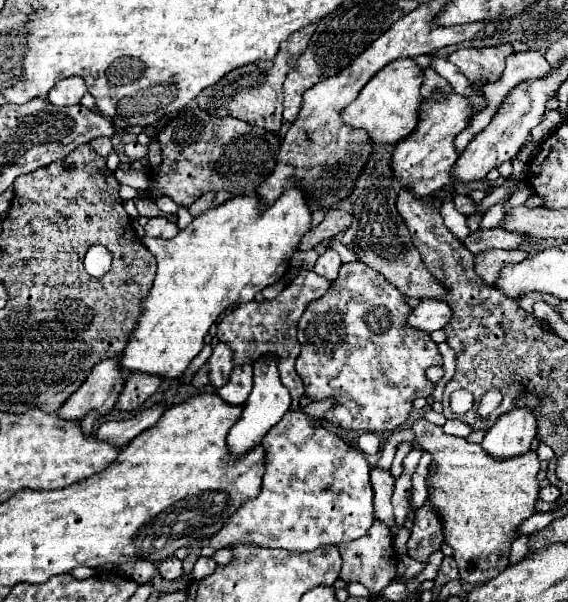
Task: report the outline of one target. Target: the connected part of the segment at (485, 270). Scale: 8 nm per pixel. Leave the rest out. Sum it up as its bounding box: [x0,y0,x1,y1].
[474,250,528,284]

